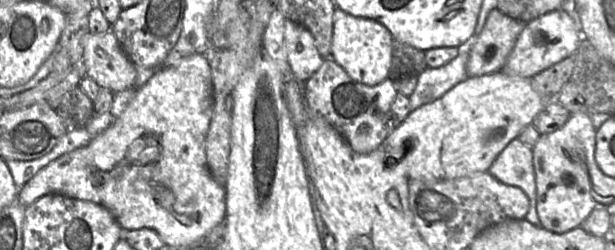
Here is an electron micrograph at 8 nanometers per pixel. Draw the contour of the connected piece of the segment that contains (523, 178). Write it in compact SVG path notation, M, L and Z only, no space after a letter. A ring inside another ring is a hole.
M515 138L497 156L488 172L500 182L521 188L529 198L530 207L525 217L531 224L541 227L537 214L536 177L533 148Z

